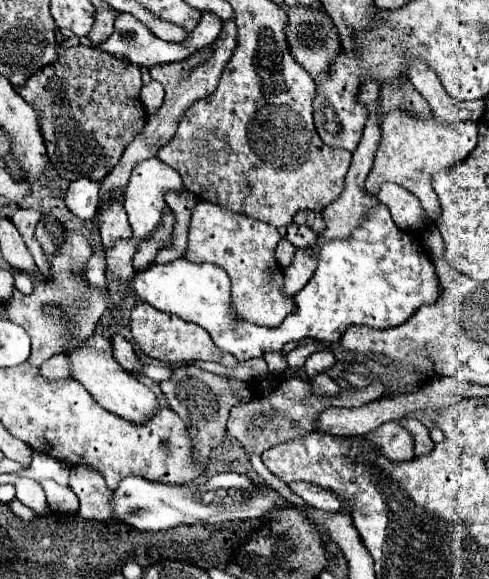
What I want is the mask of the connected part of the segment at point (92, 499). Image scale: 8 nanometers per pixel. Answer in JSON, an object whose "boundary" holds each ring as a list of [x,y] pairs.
{"boundary":[[[75,465],[71,469],[69,487],[79,497],[79,515],[93,521],[111,521],[111,489],[99,471],[87,465]]]}

